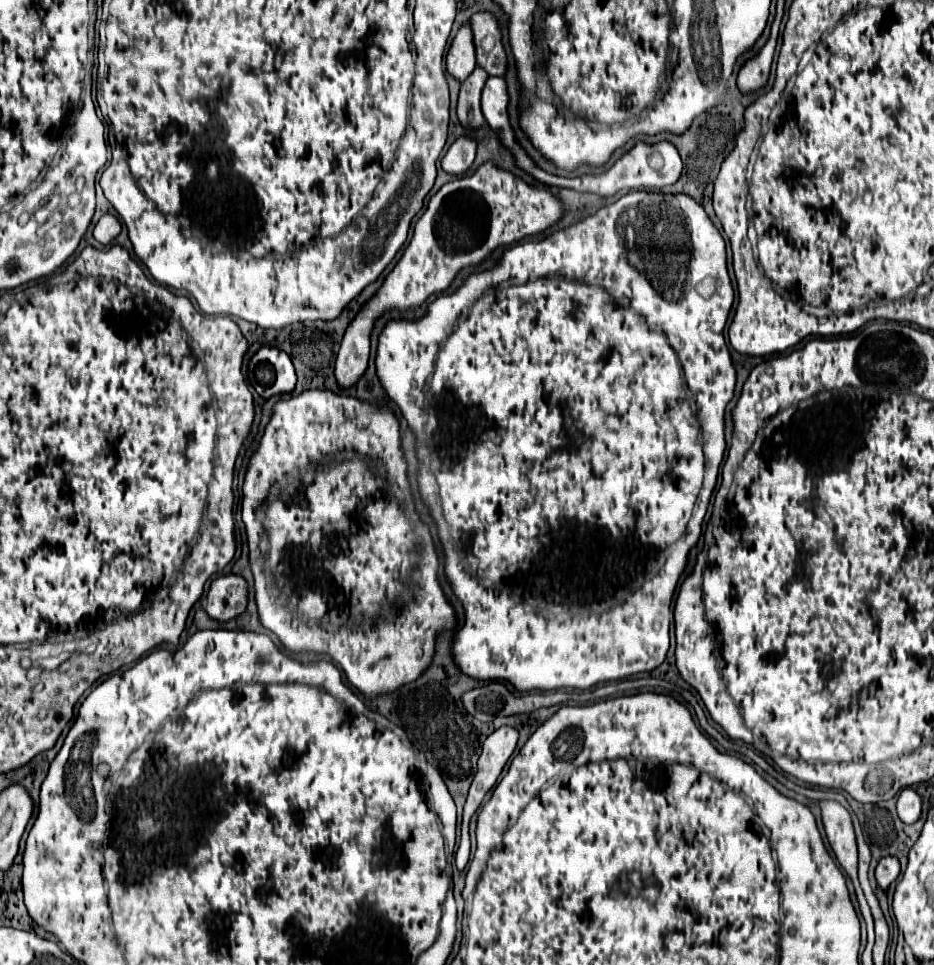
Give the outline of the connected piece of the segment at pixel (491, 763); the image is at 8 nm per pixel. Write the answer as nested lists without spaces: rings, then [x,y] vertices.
[[[501,726],[499,730],[495,730],[493,734],[487,736],[487,740],[483,742],[483,750],[481,750],[481,756],[477,760],[477,772],[473,776],[473,782],[471,782],[471,788],[469,788],[469,794],[467,794],[467,802],[465,802],[465,810],[463,810],[463,826],[461,826],[461,842],[459,842],[459,848],[457,848],[457,854],[455,854],[455,864],[459,870],[463,870],[469,862],[469,820],[471,816],[475,814],[475,810],[481,806],[485,794],[493,788],[493,784],[497,782],[503,766],[507,764],[507,760],[511,758],[511,754],[515,752],[515,746],[517,746],[517,730],[511,728],[511,726]]]

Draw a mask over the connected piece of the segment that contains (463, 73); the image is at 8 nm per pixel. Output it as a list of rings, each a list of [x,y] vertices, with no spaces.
[[[469,24],[461,26],[459,34],[451,42],[451,48],[445,58],[447,72],[463,82],[473,70],[475,70],[475,46],[473,46],[473,34],[469,30]]]

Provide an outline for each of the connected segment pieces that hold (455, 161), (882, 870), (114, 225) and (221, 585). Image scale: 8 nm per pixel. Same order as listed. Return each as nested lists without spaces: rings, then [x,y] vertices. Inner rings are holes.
[[[467,136],[457,138],[457,140],[449,146],[447,154],[443,156],[441,168],[443,168],[447,174],[463,176],[463,174],[471,168],[473,160],[475,160],[475,148],[477,148],[475,140],[467,138]]]
[[[885,856],[885,858],[879,860],[879,864],[877,864],[877,868],[875,868],[875,880],[877,880],[877,884],[879,884],[883,890],[887,890],[889,884],[897,880],[899,872],[901,872],[899,860],[893,858],[893,856]]]
[[[103,214],[103,216],[99,218],[99,222],[95,224],[95,228],[93,228],[93,236],[95,236],[97,242],[109,244],[111,240],[117,238],[119,230],[121,230],[119,220],[117,220],[115,216],[111,216],[111,214]]]
[[[219,576],[207,592],[207,614],[215,620],[231,620],[247,610],[247,594],[247,580],[243,576]]]

